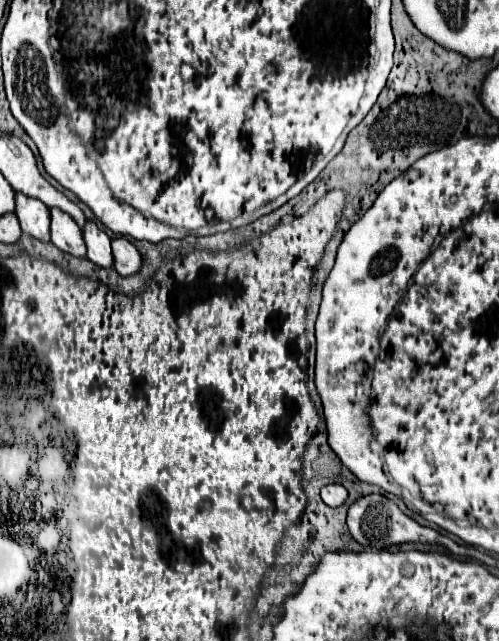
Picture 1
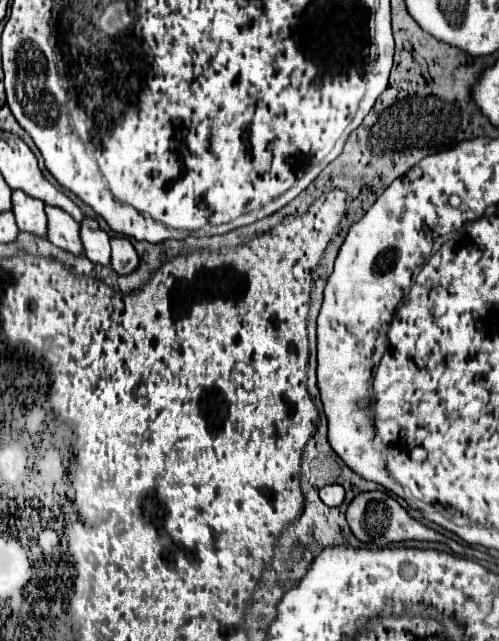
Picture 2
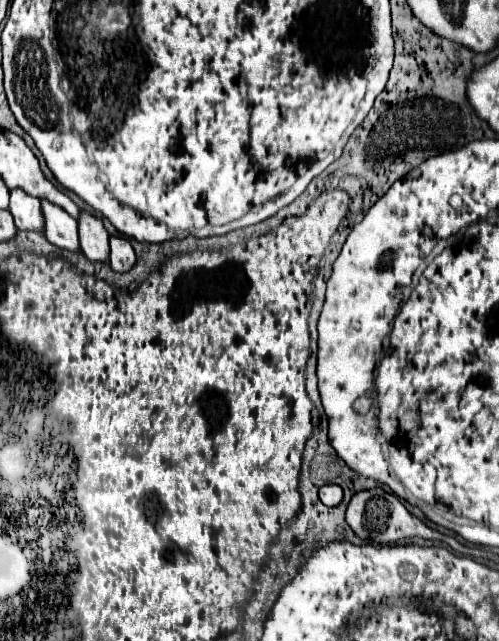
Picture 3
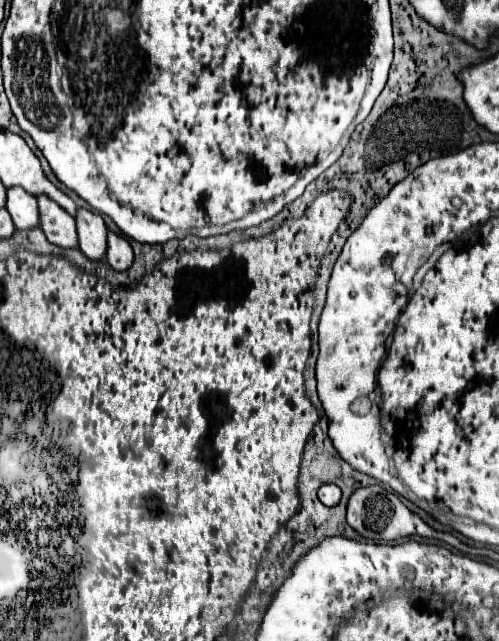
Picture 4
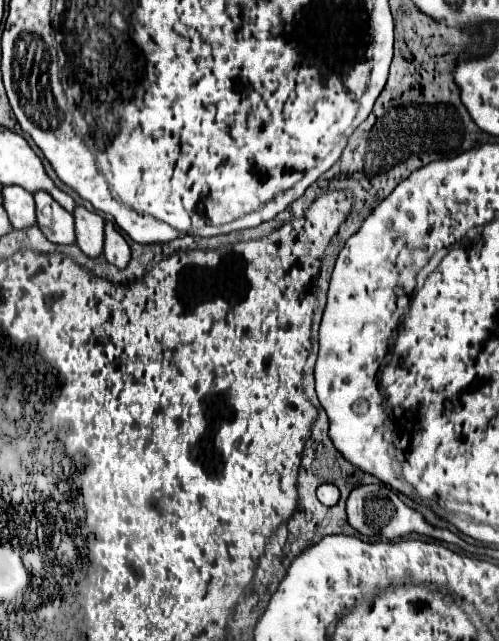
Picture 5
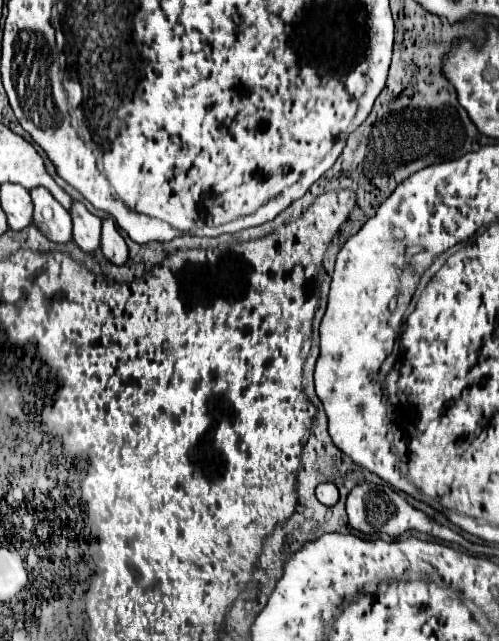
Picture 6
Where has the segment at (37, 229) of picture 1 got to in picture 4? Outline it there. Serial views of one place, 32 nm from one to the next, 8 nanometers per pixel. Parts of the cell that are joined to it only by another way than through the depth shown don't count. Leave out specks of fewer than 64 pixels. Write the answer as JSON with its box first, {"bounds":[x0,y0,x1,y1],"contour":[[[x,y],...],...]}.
{"bounds":[6,188,38,230],"contour":[[[6,188],[6,210],[18,230],[28,230],[38,226],[38,204],[32,194],[22,188]]]}

